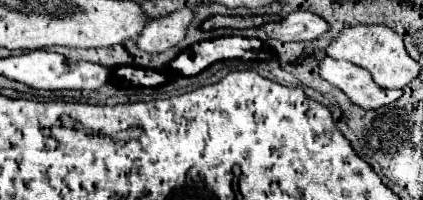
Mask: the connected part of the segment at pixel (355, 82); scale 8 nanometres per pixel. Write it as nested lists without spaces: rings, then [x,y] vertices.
[[[328,56],[320,64],[320,76],[340,88],[356,106],[364,110],[378,110],[386,104],[396,102],[404,94],[402,90],[380,88],[366,70],[346,60],[334,60]]]

